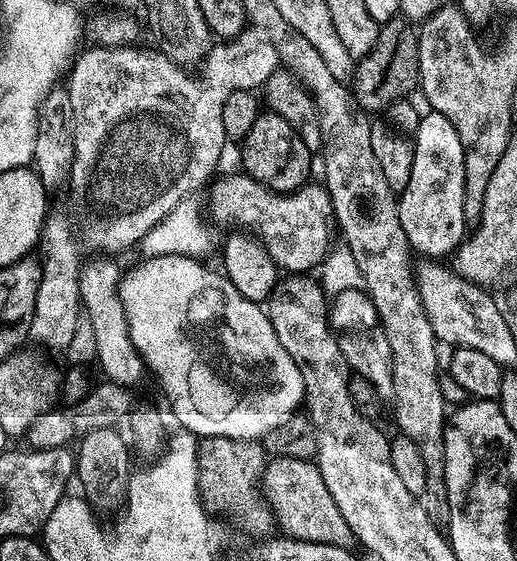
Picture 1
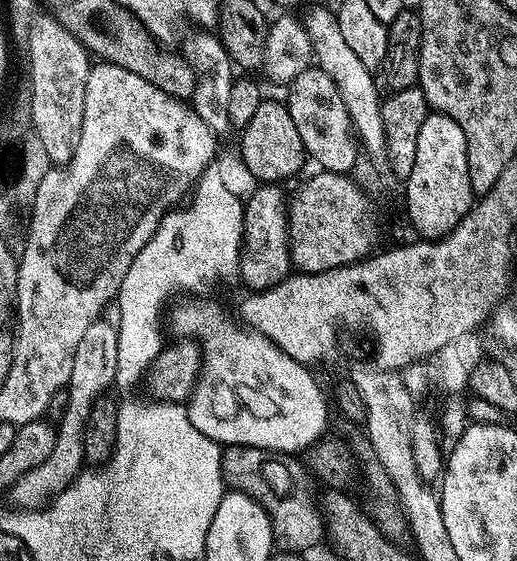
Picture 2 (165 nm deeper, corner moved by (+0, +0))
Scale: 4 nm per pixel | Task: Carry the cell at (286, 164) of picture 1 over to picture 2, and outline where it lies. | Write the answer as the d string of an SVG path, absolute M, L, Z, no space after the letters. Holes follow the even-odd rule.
M264 99L239 136L240 160L256 182L284 182L284 179L294 175L303 166L304 160L306 161L302 137L298 135L294 118L290 118L290 110L283 99Z

